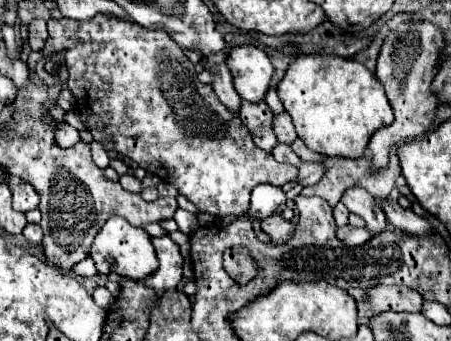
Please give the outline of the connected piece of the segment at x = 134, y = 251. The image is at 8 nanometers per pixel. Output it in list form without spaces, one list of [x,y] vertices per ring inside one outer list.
[[[111,216],[105,222],[105,226],[99,230],[99,234],[95,236],[93,246],[91,246],[91,258],[95,260],[95,266],[97,266],[99,274],[103,274],[103,276],[115,272],[119,276],[135,278],[135,280],[143,280],[145,276],[151,276],[159,266],[155,248],[151,244],[151,236],[143,228],[131,226],[121,216]]]

